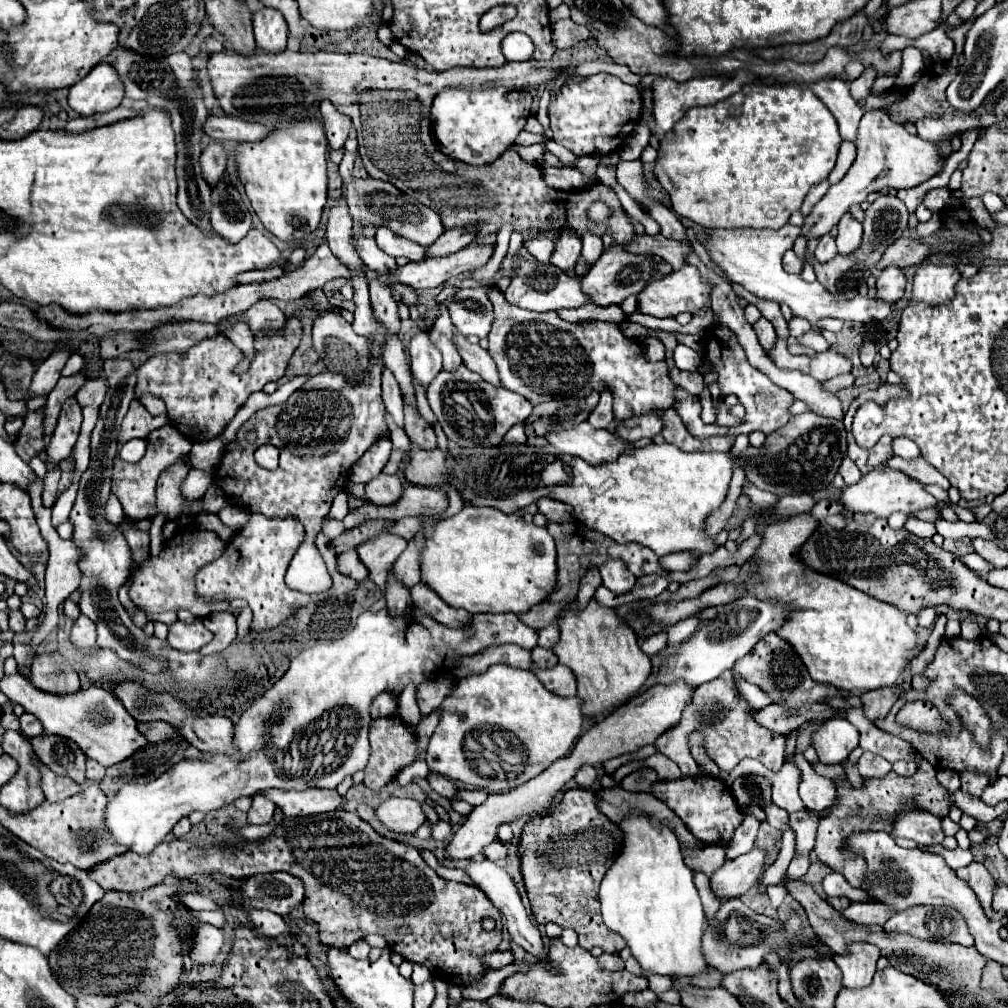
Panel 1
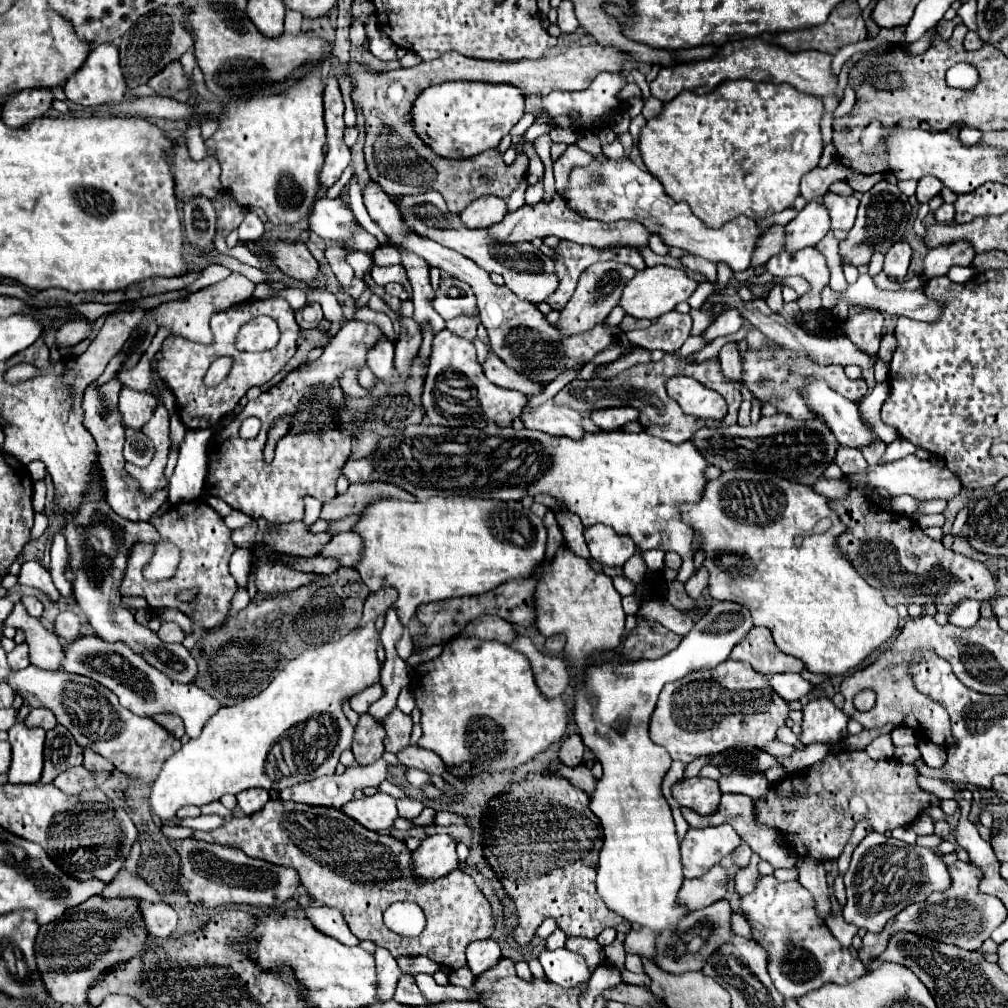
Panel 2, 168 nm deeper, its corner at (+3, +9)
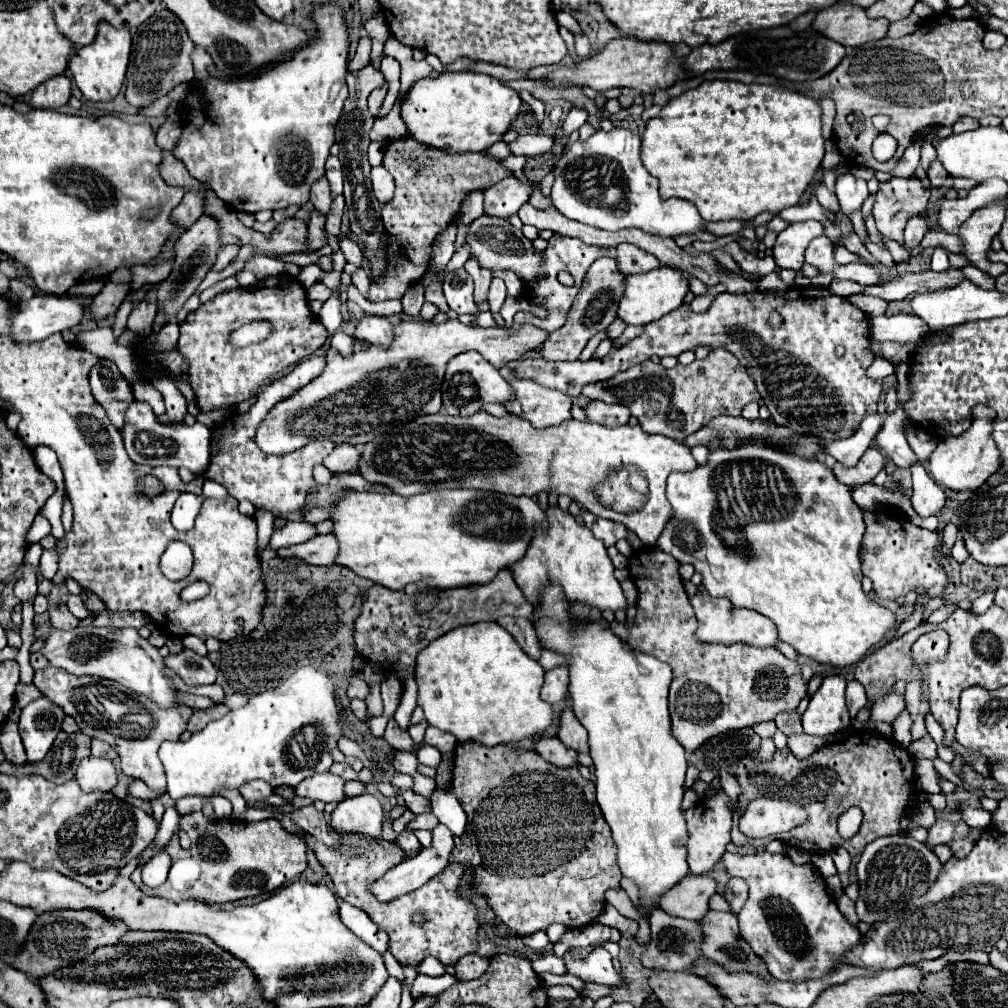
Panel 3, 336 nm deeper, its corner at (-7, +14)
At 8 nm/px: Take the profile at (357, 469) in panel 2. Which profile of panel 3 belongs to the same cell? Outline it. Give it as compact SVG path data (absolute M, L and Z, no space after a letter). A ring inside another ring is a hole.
M340 444L336 446L326 458L324 458L324 466L330 472L358 472L358 458L360 458L360 450L356 446L350 444Z

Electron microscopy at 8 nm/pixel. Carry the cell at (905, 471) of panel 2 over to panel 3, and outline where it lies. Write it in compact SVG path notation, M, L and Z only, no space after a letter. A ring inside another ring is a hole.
M976 404L972 408L972 426L962 432L960 436L948 436L944 440L938 442L936 450L932 452L930 460L928 460L928 468L932 478L954 490L976 490L980 488L992 474L996 474L1002 468L1002 458L1000 452L996 448L996 442L992 440L992 420L994 420L996 412L984 404Z

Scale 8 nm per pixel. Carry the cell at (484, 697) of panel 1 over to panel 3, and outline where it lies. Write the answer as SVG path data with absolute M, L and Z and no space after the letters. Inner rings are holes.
M480 622L456 628L434 640L418 656L416 682L418 706L424 710L428 724L452 732L458 742L478 740L484 746L516 746L522 738L542 734L552 724L552 706L540 700L540 688L544 682L542 666L530 656L524 656L516 640L512 640L498 622Z

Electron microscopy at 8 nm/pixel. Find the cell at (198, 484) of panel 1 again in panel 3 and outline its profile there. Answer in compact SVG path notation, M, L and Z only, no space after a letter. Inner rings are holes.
M132 402L124 416L122 428L124 448L132 462L148 464L148 466L184 466L194 474L202 474L204 466L210 460L210 428L204 424L170 424L160 420L146 402Z

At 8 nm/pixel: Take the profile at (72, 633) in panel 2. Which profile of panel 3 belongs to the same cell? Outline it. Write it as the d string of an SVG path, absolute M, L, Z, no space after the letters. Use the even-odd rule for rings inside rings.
M60 604L60 606L54 606L48 610L50 614L50 624L58 630L72 630L78 626L78 618L70 614L70 610L66 608L66 604Z

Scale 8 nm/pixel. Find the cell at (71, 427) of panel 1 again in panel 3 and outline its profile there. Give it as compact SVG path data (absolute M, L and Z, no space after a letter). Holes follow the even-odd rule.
M38 514L38 516L34 518L28 534L26 534L26 544L40 542L40 540L42 540L44 536L48 536L48 534L50 534L50 522L48 522L42 514Z

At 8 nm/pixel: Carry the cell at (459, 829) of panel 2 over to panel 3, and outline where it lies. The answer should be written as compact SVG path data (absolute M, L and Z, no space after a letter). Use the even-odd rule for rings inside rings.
M428 812L428 814L416 814L414 820L408 822L406 830L408 830L408 832L416 832L416 830L432 830L436 824L438 824L438 820L436 820L436 816L434 816L432 812Z

